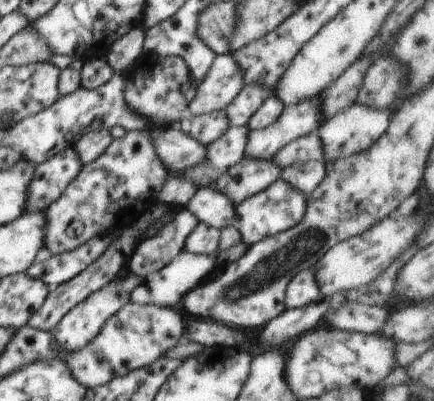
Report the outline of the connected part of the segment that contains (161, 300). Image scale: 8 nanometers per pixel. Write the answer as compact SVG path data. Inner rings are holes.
M183 250L169 265L145 276L145 281L135 287L131 292L130 301L140 303L142 308L144 308L146 304L151 304L181 310L183 297L185 297L191 289L195 289L201 281L204 281L206 276L214 269L215 265L216 257L213 254L195 255L194 253Z

